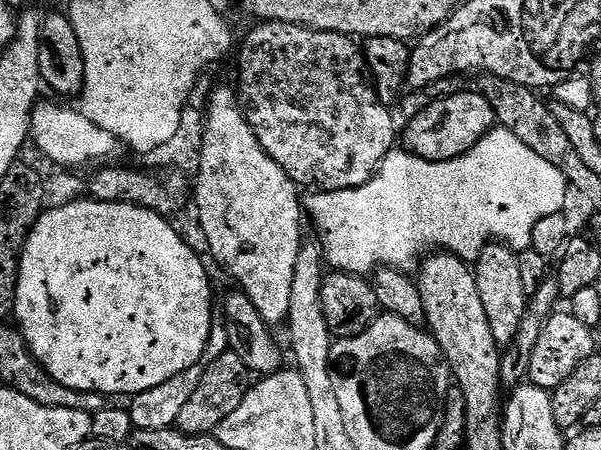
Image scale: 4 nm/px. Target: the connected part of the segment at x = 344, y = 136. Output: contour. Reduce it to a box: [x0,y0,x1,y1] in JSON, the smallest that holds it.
[237,22,396,192]

